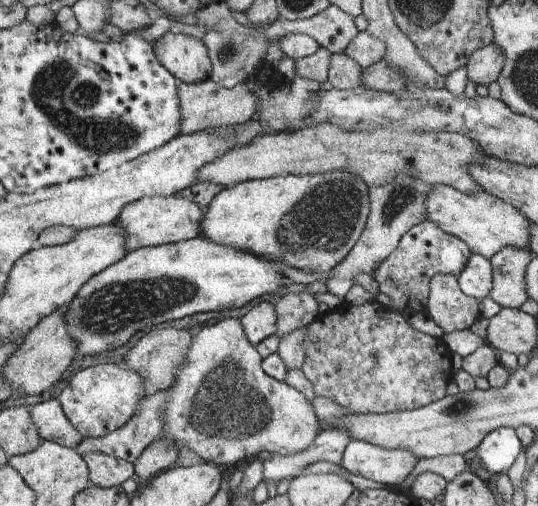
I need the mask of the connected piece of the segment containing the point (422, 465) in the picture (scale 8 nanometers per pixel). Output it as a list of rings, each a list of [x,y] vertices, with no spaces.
[[[455,454],[448,456],[437,456],[434,458],[421,458],[419,463],[415,465],[415,469],[411,474],[400,483],[402,488],[410,489],[415,483],[415,479],[423,472],[433,472],[445,478],[445,481],[453,481],[457,475],[461,475],[468,468],[463,455]]]

